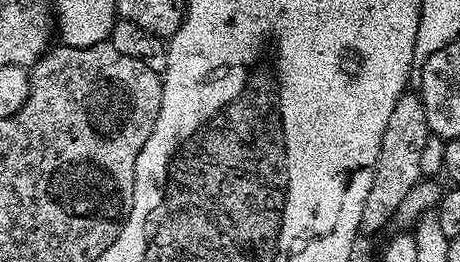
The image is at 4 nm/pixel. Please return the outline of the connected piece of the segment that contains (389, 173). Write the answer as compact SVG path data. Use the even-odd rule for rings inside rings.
M404 91L389 115L385 135L381 135L381 151L377 155L373 171L373 187L369 187L369 196L365 198L365 211L361 211L364 226L392 224L395 212L401 205L401 199L405 199L405 195L424 176L421 155L424 153L428 134L422 97L418 92Z

